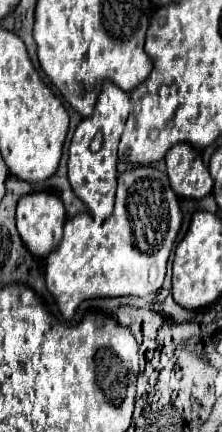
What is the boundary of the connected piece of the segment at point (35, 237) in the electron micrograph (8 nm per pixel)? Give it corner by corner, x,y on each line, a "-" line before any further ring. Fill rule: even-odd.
35,192
19,200
17,230
33,256
45,258
59,246
63,224
65,206
55,194

